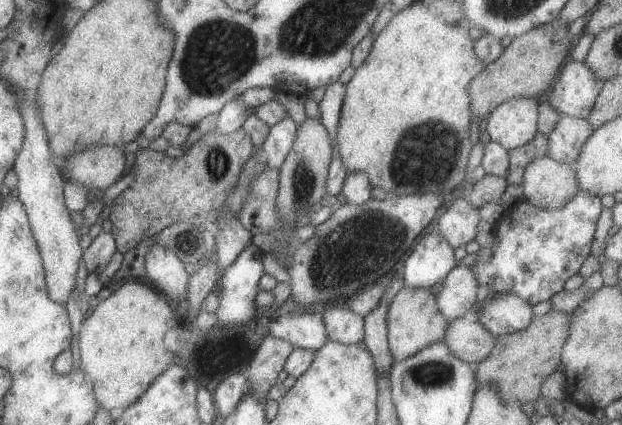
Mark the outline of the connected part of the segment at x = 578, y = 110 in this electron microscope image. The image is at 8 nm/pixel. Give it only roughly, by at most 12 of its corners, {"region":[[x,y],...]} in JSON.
{"region":[[568,59],[544,99],[561,115],[588,119],[602,84]]}

